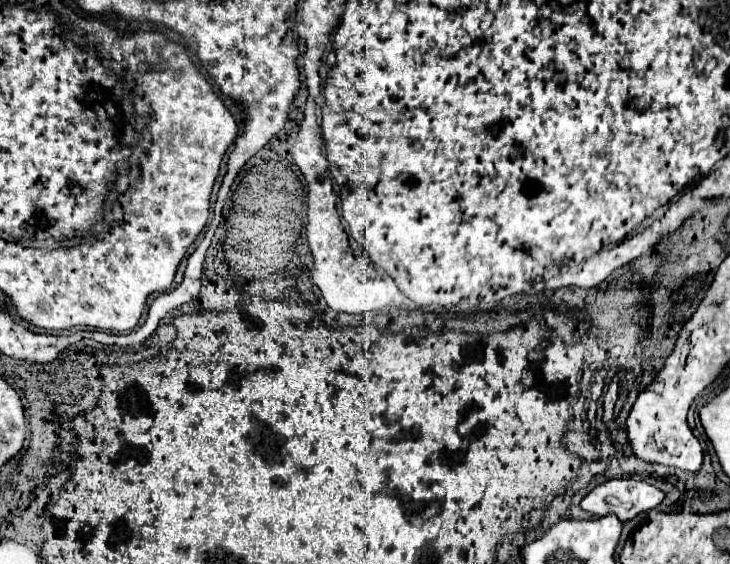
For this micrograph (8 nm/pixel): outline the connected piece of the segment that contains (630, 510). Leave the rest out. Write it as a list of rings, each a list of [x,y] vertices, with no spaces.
[[[610,479],[594,487],[582,501],[580,507],[590,515],[602,517],[606,513],[616,513],[620,521],[630,521],[642,511],[658,507],[664,493],[644,481],[634,479]]]

